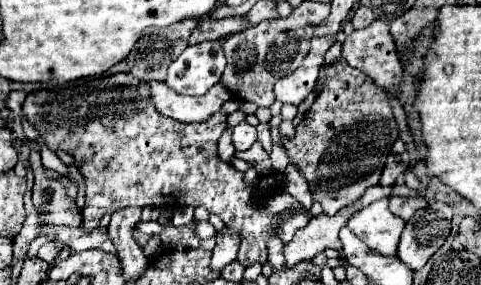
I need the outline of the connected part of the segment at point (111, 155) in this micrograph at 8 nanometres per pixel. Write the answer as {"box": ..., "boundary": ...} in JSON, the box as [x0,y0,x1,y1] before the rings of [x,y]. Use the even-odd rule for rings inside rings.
{"box":[23,73,289,267],"boundary":[[[115,73],[107,77],[91,77],[87,85],[77,85],[59,91],[39,89],[27,95],[23,103],[23,115],[39,131],[43,143],[57,153],[59,149],[67,151],[75,159],[75,167],[81,171],[85,181],[85,207],[83,207],[83,225],[95,229],[99,219],[105,213],[113,213],[125,207],[199,207],[203,205],[209,213],[215,213],[223,219],[229,229],[235,229],[241,237],[237,261],[243,267],[253,265],[255,261],[267,261],[267,241],[277,237],[273,221],[283,221],[289,217],[287,211],[271,213],[265,205],[274,188],[267,182],[266,176],[259,176],[253,183],[245,183],[243,173],[233,169],[229,163],[221,161],[217,153],[217,141],[225,131],[227,115],[217,111],[203,123],[179,123],[163,117],[151,97],[147,97],[147,81],[137,79],[133,73]]]}

